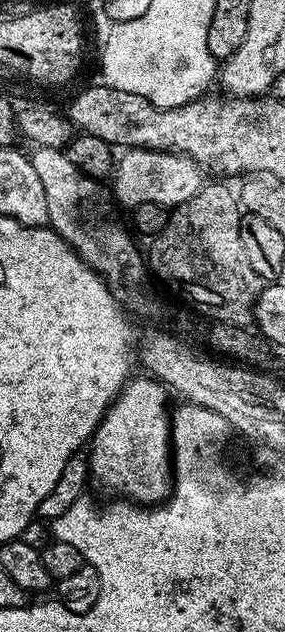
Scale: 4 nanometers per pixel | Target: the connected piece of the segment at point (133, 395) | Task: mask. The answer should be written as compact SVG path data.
M150 375L132 376L111 402L106 415L95 428L89 442L89 473L99 485L104 485L116 498L130 499L144 507L154 507L171 496L173 484L173 448L171 445L171 414L167 409L169 390Z

